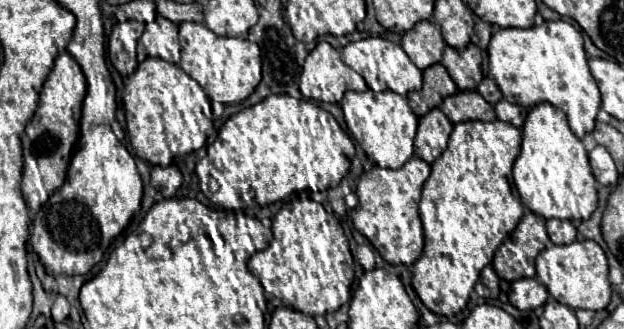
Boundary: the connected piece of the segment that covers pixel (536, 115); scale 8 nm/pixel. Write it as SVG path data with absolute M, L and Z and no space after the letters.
M549 102L537 104L525 118L521 154L513 164L513 182L519 190L521 202L543 218L581 222L597 208L595 178L591 174L587 150L571 132L563 110Z

